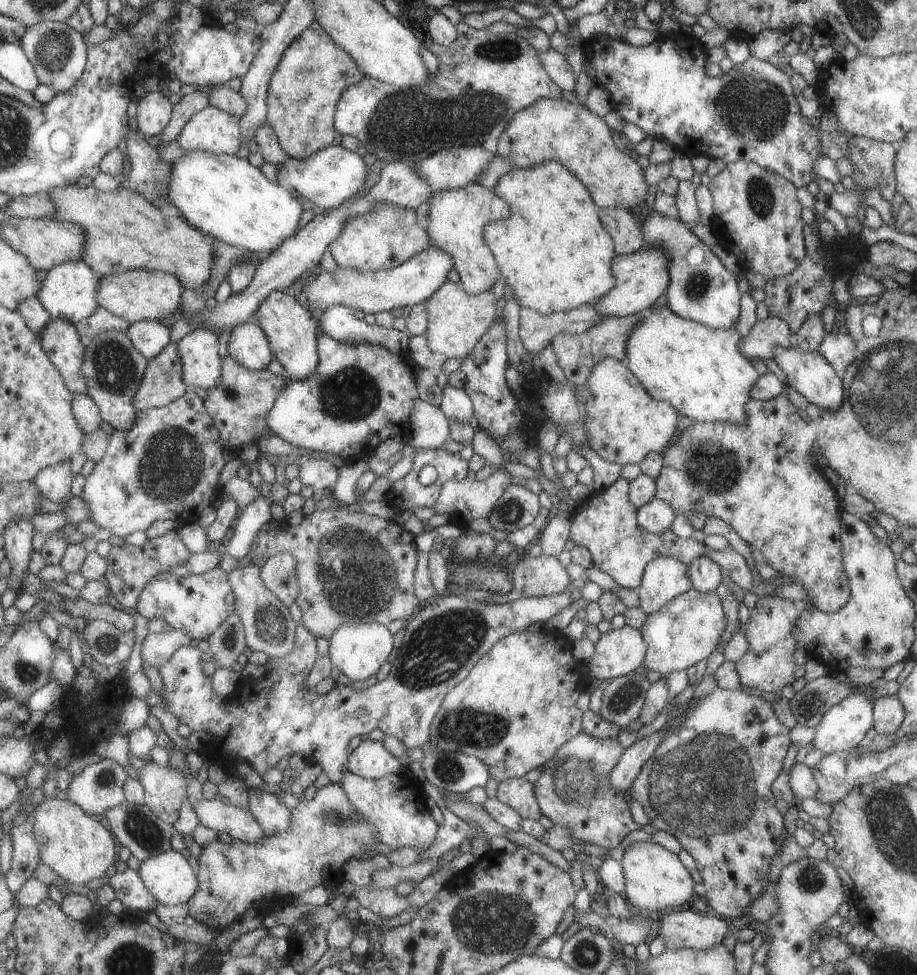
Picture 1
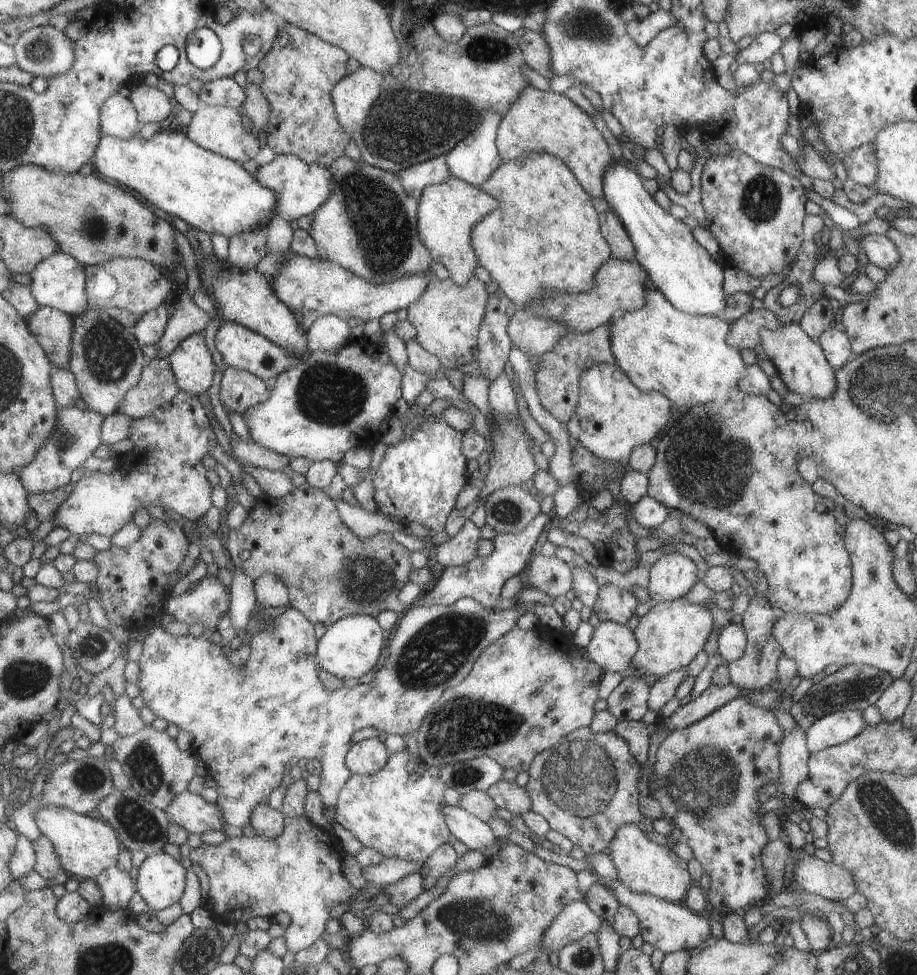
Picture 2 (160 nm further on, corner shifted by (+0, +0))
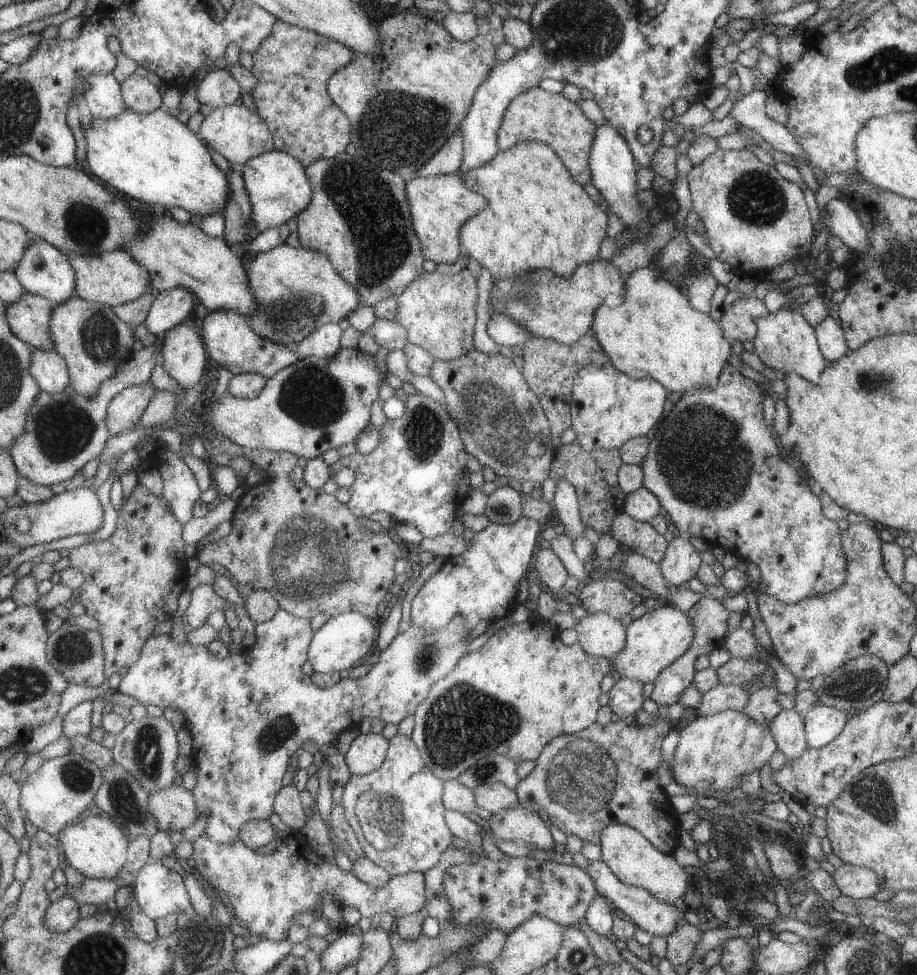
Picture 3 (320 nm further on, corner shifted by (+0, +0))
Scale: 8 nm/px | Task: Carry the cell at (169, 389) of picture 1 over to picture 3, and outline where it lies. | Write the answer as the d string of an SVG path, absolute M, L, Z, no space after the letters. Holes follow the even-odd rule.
M149 381L115 395L110 402L106 418L107 426L110 428L109 438L135 429L157 391Z

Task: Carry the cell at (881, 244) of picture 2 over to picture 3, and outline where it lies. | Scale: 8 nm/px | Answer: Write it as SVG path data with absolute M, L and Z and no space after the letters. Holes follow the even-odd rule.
M837 197L830 199L820 211L814 224L815 235L823 228L830 235L837 236L850 251L866 250L870 245L866 229L863 228L855 211Z

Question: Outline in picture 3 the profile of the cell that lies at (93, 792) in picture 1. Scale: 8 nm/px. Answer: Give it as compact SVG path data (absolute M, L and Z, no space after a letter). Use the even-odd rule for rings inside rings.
M73 751L63 756L46 759L21 785L20 803L24 816L39 831L58 835L69 824L87 815L87 808L104 782L104 770Z

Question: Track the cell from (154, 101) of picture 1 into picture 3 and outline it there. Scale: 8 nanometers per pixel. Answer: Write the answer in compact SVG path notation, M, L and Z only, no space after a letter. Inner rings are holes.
M131 73L121 84L127 109L147 114L164 107L159 88L149 78Z

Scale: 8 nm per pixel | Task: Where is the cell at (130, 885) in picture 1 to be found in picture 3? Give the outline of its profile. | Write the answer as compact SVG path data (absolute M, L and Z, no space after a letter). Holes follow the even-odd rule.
M85 877L80 885L75 886L67 883L65 885L67 886L65 895L72 896L80 905L94 904L96 907L107 900L113 900L119 890L118 882L114 882L113 879Z

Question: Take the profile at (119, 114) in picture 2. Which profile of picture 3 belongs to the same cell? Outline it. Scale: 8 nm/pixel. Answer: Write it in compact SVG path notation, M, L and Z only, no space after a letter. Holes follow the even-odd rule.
M95 73L86 82L90 87L84 92L84 99L92 116L110 119L127 109L122 84L112 73Z

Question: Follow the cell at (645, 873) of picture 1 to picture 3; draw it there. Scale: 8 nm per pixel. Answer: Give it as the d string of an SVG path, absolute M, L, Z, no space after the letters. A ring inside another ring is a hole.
M608 824L601 832L598 845L600 846L600 860L610 867L611 872L623 884L647 889L647 892L650 892L657 900L667 904L672 904L685 892L687 878L685 878L685 872L681 870L681 866L677 866L677 862L671 858L671 854L659 852L637 829L626 824Z

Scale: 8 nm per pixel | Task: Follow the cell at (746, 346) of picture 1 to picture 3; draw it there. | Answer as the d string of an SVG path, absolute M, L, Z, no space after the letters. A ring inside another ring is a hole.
M751 296L742 297L722 309L717 324L722 328L727 340L752 340L757 332L755 319L762 319L767 313L763 301Z

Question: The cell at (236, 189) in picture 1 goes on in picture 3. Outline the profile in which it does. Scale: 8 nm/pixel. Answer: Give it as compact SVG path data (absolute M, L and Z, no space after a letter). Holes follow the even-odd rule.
M161 107L147 114L123 109L121 114L110 119L91 116L90 127L83 130L83 133L86 139L86 164L90 172L98 180L103 180L105 185L113 186L142 204L151 204L152 208L161 206L168 211L179 206L191 215L197 214L200 217L211 214L213 210L222 214L228 193L225 176L215 168L207 152L207 145L198 134L191 130L188 123L183 124L179 118L171 116L167 108Z

